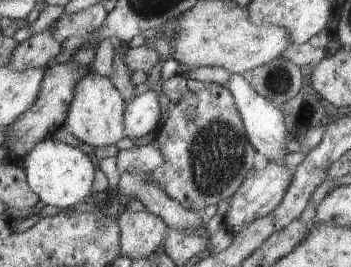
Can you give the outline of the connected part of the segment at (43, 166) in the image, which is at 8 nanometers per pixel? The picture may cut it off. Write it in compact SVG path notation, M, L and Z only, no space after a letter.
M48 137L35 144L35 147L22 158L22 166L30 190L46 205L52 204L64 211L76 203L84 202L83 198L92 194L90 189L96 172L94 164L84 151L58 139Z

